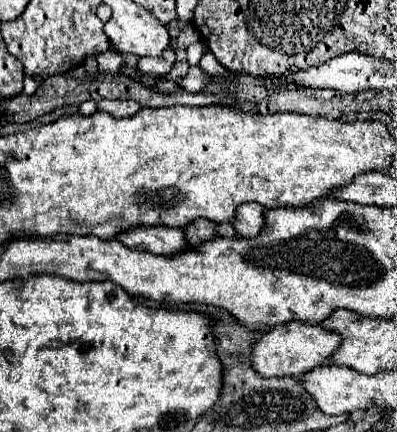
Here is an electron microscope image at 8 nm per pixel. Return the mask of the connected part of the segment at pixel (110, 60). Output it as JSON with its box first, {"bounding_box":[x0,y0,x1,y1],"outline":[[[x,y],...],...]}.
{"bounding_box":[97,48,123,74],"outline":[[[113,48],[99,54],[97,62],[99,62],[99,72],[105,72],[105,74],[117,74],[123,68],[123,56],[121,56],[121,52],[117,52]]]}

